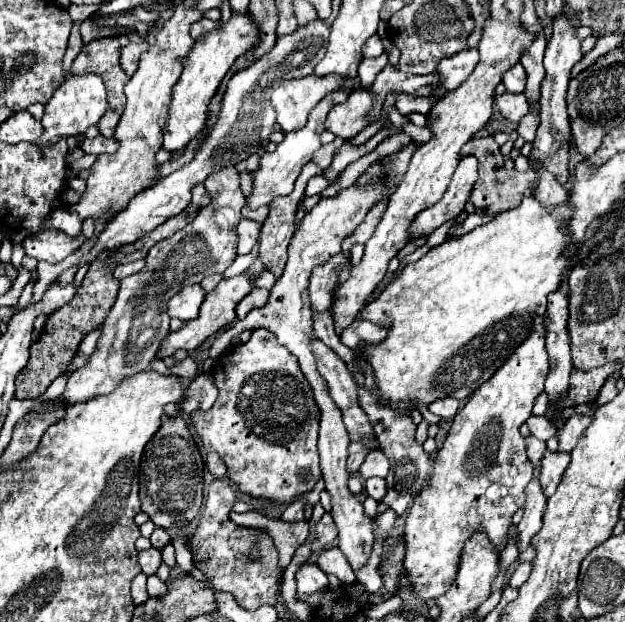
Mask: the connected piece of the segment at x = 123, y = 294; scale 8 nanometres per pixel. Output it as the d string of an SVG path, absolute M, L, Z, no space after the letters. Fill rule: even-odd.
M229 167L211 173L205 179L205 189L211 195L211 203L201 207L197 217L173 237L153 245L145 259L145 269L121 279L117 301L105 319L103 335L89 363L69 377L65 391L57 399L37 403L27 413L27 417L41 417L41 413L53 413L53 409L57 407L69 407L79 401L89 401L97 395L109 393L125 377L149 369L149 361L157 353L159 343L169 335L169 315L165 309L169 299L181 289L181 285L201 283L203 277L223 273L235 261L235 227L241 219L241 207L247 203L239 189L239 171L235 167Z

